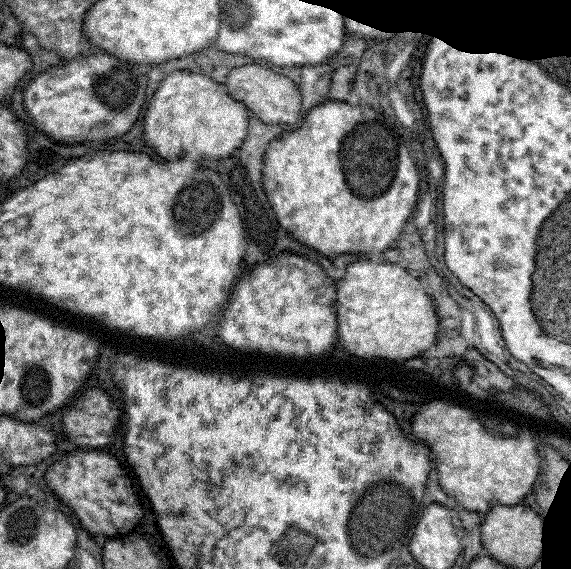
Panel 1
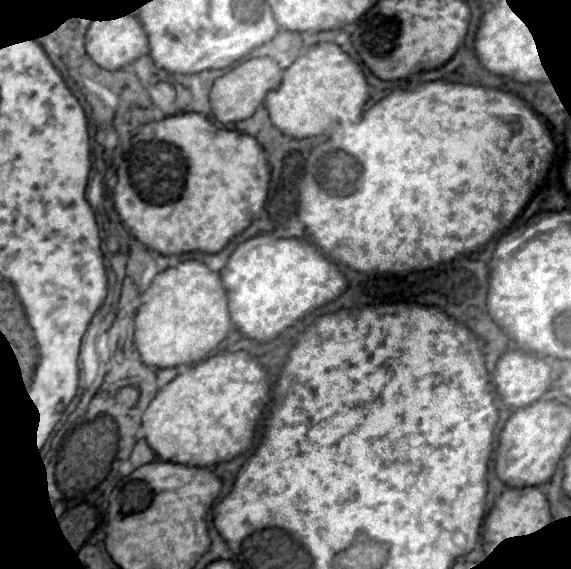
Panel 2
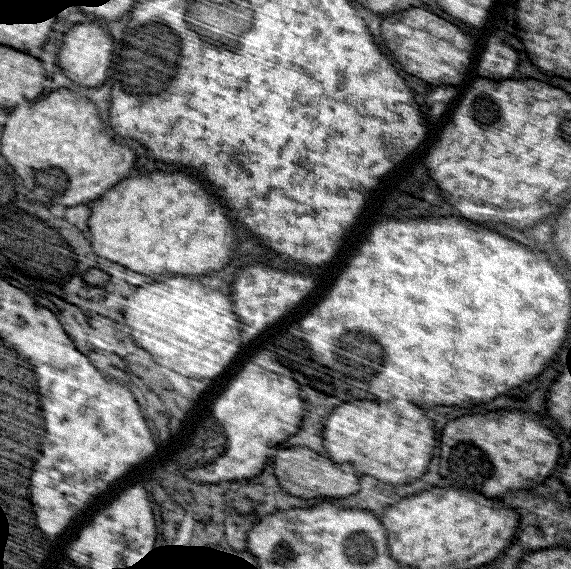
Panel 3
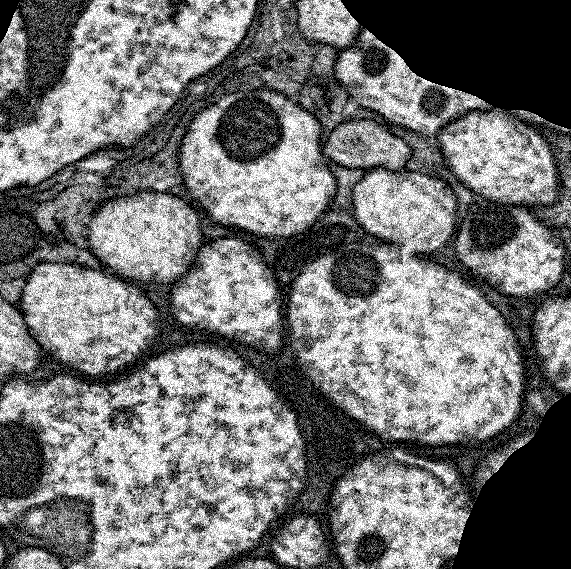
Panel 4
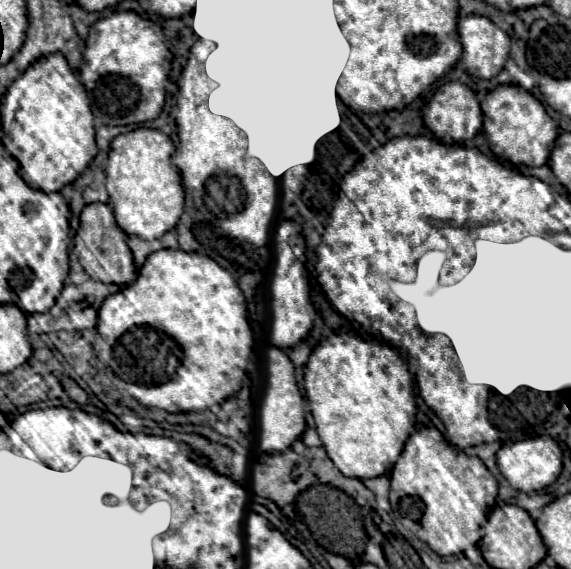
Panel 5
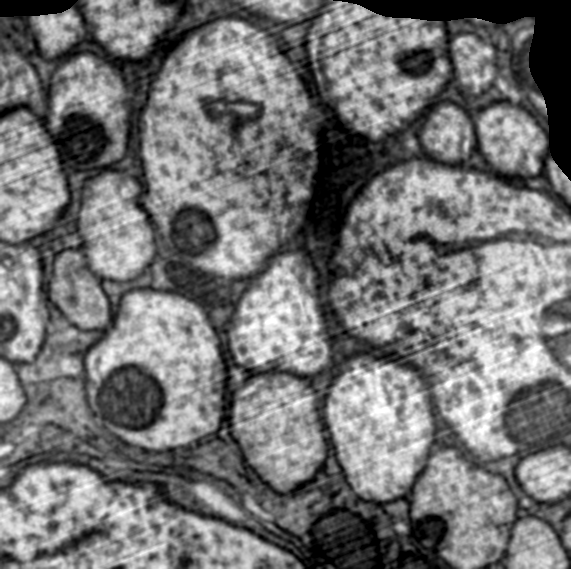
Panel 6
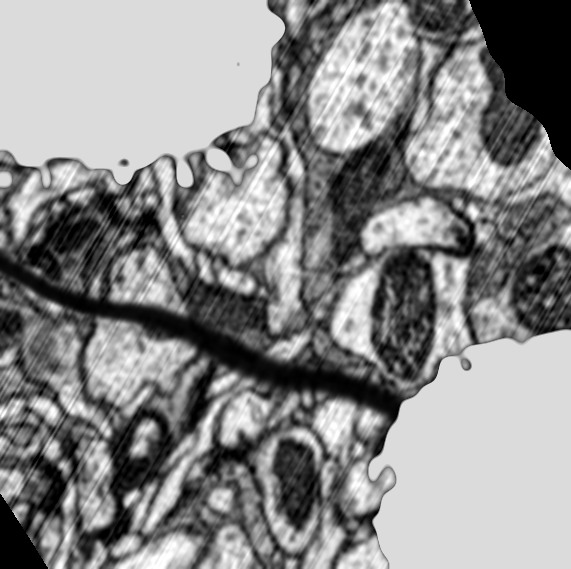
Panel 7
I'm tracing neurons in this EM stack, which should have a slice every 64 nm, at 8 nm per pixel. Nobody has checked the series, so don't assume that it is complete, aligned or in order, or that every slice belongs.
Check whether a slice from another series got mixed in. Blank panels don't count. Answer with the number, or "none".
7

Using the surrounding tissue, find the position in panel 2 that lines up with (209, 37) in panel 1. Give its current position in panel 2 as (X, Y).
(283, 22)

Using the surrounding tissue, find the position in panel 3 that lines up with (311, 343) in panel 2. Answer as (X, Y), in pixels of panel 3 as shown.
(294, 248)

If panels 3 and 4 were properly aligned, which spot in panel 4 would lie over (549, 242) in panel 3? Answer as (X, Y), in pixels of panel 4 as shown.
(476, 458)

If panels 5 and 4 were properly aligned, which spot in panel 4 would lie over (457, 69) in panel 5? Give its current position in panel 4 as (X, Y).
(335, 566)

